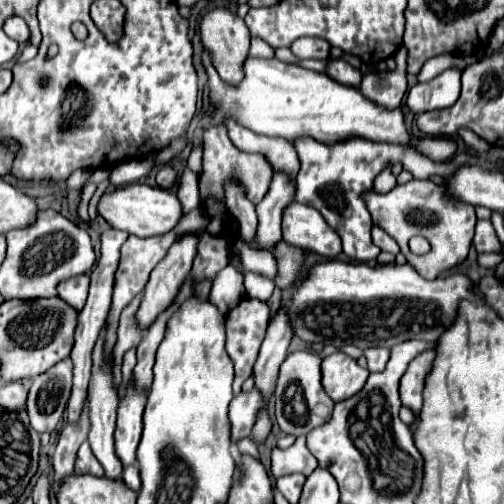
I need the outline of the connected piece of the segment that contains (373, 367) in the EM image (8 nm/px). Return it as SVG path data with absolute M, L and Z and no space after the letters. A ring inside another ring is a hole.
M370 348L364 352L364 356L368 358L368 370L370 372L382 372L386 362L388 362L388 356L390 356L390 350L382 350L382 348Z

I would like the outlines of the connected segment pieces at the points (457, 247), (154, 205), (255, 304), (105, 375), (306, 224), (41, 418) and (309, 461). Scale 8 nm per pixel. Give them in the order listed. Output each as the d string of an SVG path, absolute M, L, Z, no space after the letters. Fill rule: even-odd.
M410 180L406 184L396 184L390 192L378 194L376 190L368 190L362 194L368 212L372 214L372 222L388 232L400 246L400 252L406 256L408 264L422 276L422 278L436 278L440 272L450 270L452 266L460 264L470 250L474 226L476 226L476 212L470 204L444 200L442 190L432 180ZM412 236L424 236L430 242L430 252L418 256L412 254L408 248L408 240Z
M138 182L116 188L110 194L102 194L96 204L96 210L112 228L124 230L128 234L136 234L140 238L166 234L182 218L182 206L176 194L172 194L170 190L162 190L158 186L148 186L148 184L138 184Z
M244 298L226 316L226 352L234 362L234 394L242 390L242 382L252 374L260 344L266 336L270 308L262 300Z
M98 338L96 348L94 348L94 368L92 368L92 380L88 386L88 402L90 402L90 434L88 442L92 446L94 456L104 468L104 476L110 480L122 480L122 462L114 450L114 428L116 428L116 410L118 410L118 394L112 388L112 362L104 364L104 354L102 354L102 340Z
M292 200L282 214L282 230L284 242L290 246L306 248L326 258L334 258L342 252L338 234L334 234L322 214L308 204Z
M66 358L34 378L28 394L28 416L36 432L54 432L62 420L72 390L72 368L72 360Z
M296 438L296 442L286 450L280 450L280 448L272 450L272 474L274 474L274 478L294 474L294 472L310 476L316 466L318 466L318 462L310 454L310 450L306 448L304 438Z

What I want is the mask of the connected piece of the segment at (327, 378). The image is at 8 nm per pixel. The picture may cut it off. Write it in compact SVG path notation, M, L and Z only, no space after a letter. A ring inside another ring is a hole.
M336 352L322 360L322 386L334 402L358 394L366 384L366 378L368 370L360 368L354 358L342 352Z

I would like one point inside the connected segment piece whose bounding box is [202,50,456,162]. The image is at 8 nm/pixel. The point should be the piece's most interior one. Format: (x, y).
(277, 99)

